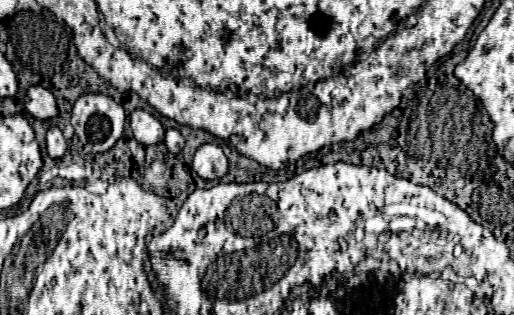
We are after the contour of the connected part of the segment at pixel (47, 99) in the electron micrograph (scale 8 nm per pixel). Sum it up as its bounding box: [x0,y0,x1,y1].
[26,86,58,120]

